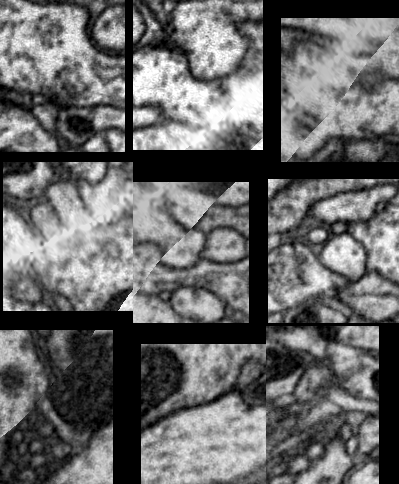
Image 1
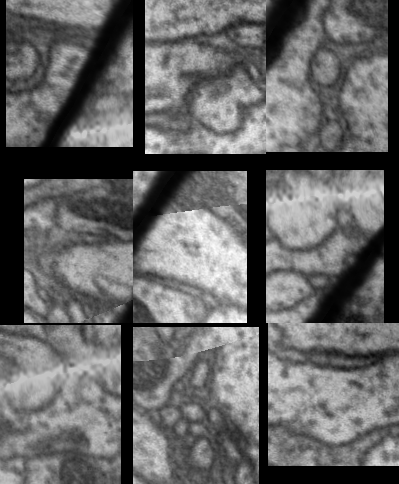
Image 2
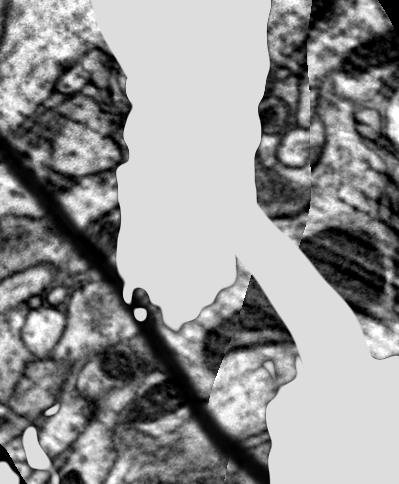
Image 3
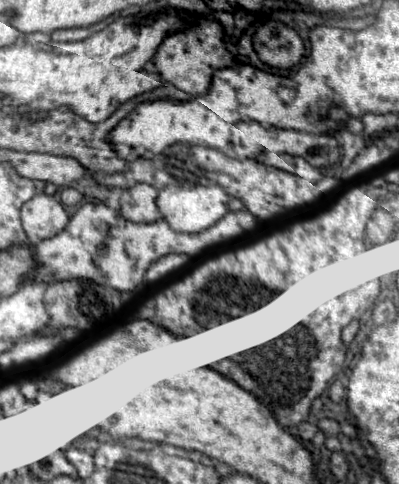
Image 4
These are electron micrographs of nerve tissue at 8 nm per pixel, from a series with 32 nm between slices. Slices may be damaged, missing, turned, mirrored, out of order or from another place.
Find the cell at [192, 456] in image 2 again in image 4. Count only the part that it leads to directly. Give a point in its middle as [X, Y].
[339, 466]

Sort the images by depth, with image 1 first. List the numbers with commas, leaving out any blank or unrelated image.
1, 3, 4, 2

